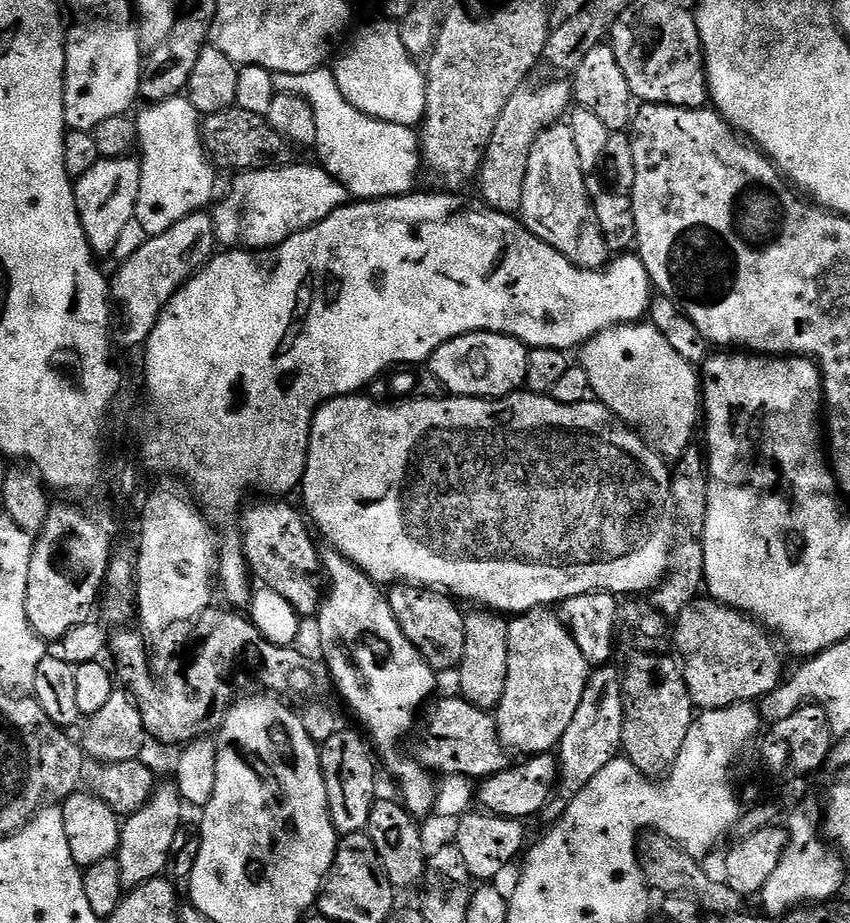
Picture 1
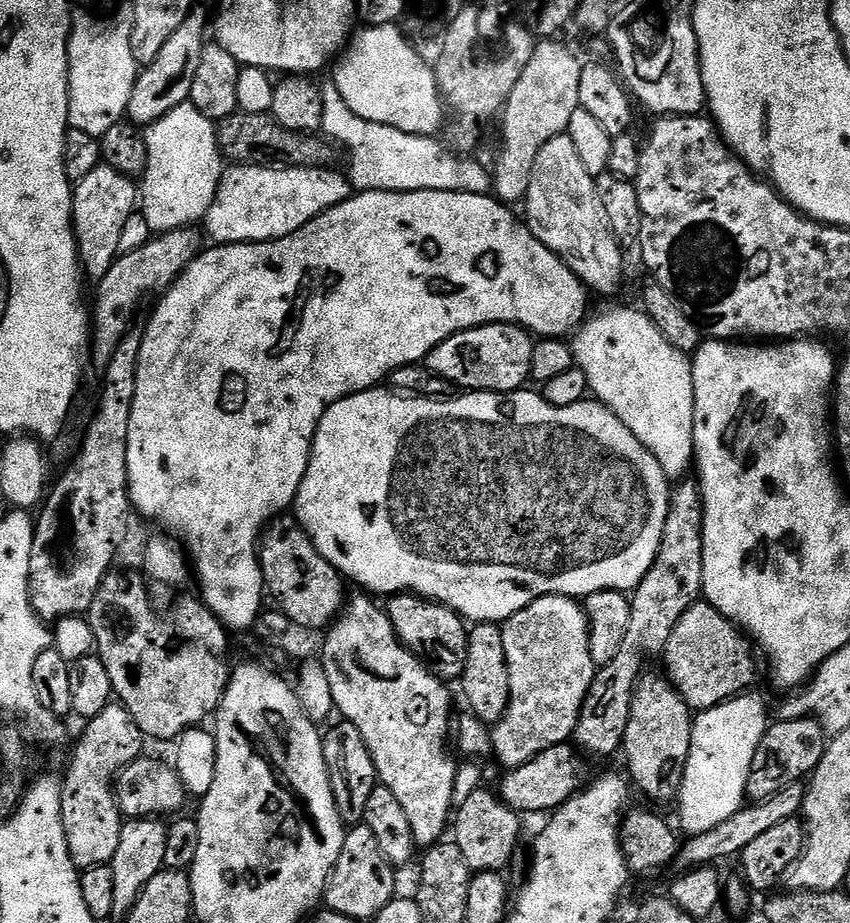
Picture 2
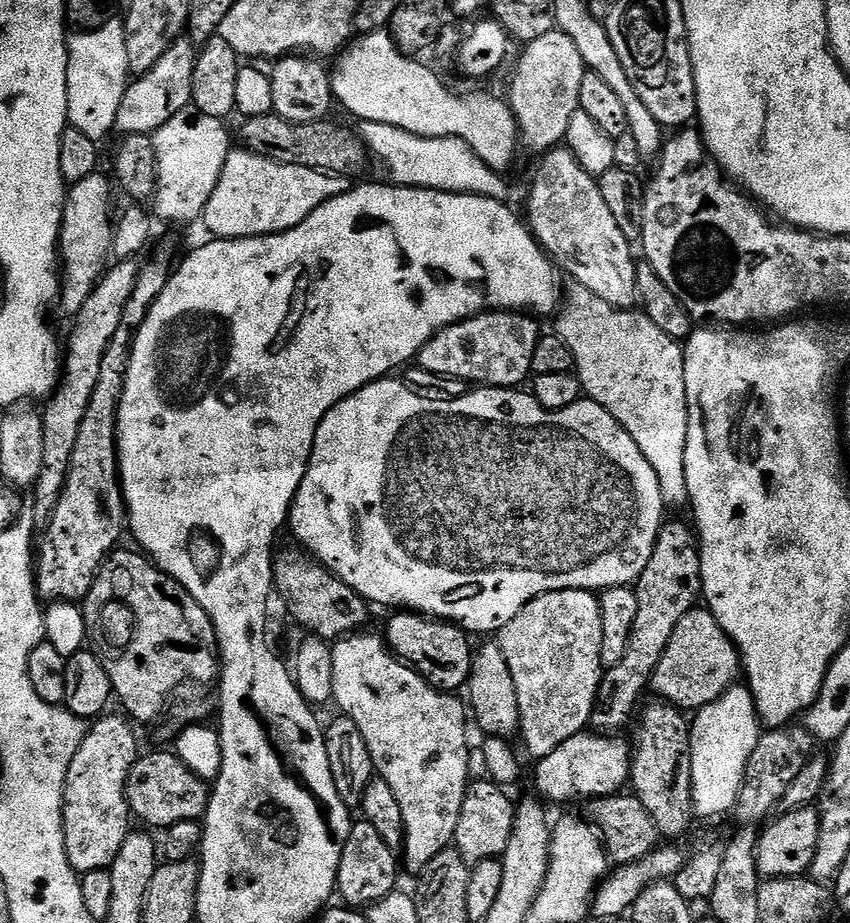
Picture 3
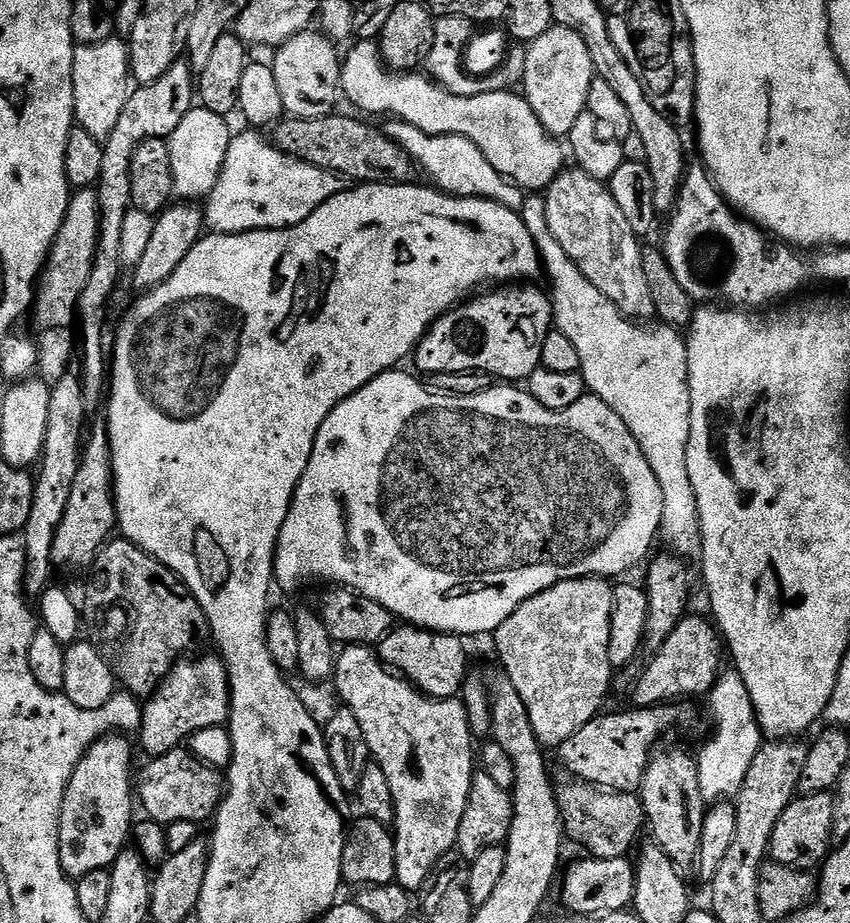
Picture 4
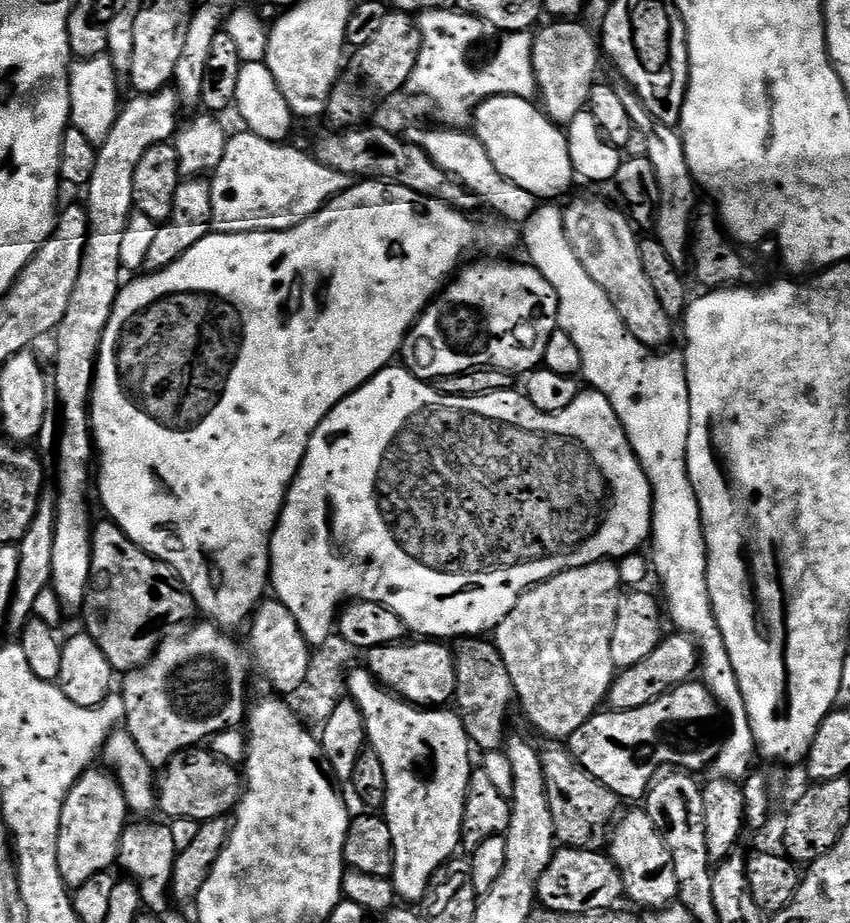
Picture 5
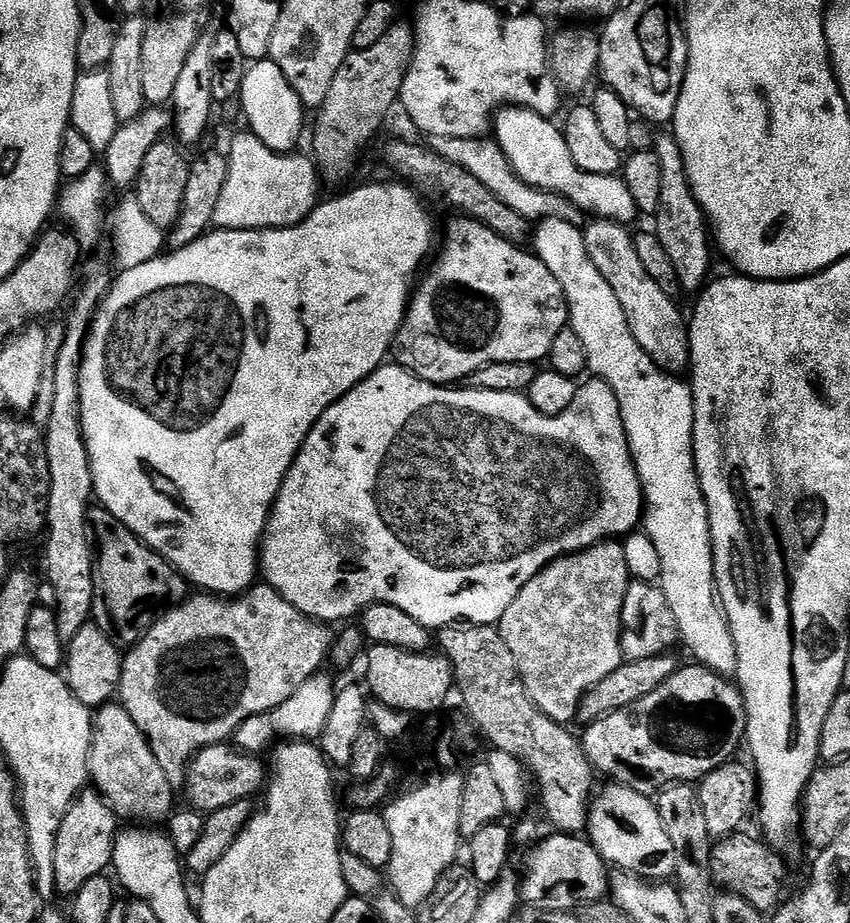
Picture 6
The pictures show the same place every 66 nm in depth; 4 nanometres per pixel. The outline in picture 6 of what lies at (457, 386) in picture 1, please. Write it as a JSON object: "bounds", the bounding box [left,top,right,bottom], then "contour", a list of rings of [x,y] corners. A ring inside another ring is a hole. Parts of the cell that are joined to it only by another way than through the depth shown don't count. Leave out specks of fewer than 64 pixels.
{"bounds":[395,215,570,386],"contour":[[[461,215],[452,219],[456,220],[450,221],[448,229],[442,232],[442,243],[438,248],[440,260],[431,261],[428,277],[426,272],[408,301],[408,311],[396,335],[395,363],[421,380],[452,386],[467,381],[478,370],[494,362],[536,364],[547,361],[554,338],[570,324],[566,294],[558,278],[554,278],[531,251],[506,242],[506,238],[494,234],[494,230],[482,222]]]}

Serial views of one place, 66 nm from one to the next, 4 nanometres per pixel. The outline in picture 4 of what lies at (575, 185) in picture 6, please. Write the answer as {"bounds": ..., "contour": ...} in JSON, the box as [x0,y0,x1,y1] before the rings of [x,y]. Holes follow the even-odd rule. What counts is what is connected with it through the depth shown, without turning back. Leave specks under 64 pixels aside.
{"bounds":[340,40,565,194],"contour":[[[361,40],[353,43],[348,57],[343,57],[340,66],[340,90],[343,99],[349,100],[356,108],[369,112],[372,116],[396,116],[397,121],[414,126],[431,136],[461,136],[470,138],[482,154],[486,154],[486,162],[498,170],[505,180],[516,185],[521,190],[536,194],[547,189],[552,179],[565,167],[564,156],[555,139],[538,122],[534,110],[530,110],[528,101],[523,95],[512,90],[501,90],[499,92],[483,92],[473,96],[455,96],[452,92],[440,87],[435,80],[427,75],[401,74],[389,70],[382,63],[379,43],[376,40]]]}

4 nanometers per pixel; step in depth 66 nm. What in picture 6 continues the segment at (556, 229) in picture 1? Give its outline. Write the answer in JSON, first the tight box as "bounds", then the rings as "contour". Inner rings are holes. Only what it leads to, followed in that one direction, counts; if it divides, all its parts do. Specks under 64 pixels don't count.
{"bounds":[583,220,692,374],"contour":[[[613,220],[591,221],[589,228],[583,229],[584,245],[588,251],[590,262],[598,266],[598,274],[610,282],[610,290],[614,290],[618,302],[622,302],[622,314],[626,314],[626,322],[630,326],[630,334],[650,354],[655,364],[666,373],[684,374],[689,371],[692,358],[692,347],[688,337],[689,321],[680,313],[680,308],[673,296],[666,294],[638,259],[638,250],[634,250],[634,236],[623,224],[615,224]]]}

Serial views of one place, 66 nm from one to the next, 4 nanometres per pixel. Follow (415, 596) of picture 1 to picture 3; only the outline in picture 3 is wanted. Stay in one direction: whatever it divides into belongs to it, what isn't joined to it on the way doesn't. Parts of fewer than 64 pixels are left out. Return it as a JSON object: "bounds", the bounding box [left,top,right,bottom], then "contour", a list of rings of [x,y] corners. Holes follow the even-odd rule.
{"bounds":[382,610,474,694],"contour":[[[400,610],[389,616],[392,617],[382,629],[382,635],[398,659],[409,664],[427,684],[439,692],[456,694],[467,685],[472,669],[474,644],[468,641],[471,640],[469,633],[459,624],[421,616],[411,610]]]}

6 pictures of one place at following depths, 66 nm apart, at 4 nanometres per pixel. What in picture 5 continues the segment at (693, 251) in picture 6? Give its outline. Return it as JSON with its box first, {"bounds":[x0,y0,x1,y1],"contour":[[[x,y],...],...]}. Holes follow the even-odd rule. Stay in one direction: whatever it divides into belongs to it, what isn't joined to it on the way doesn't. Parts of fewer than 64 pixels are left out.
{"bounds":[612,79,698,269],"contour":[[[617,79],[612,84],[612,89],[614,94],[618,94],[625,110],[630,114],[636,131],[646,137],[648,161],[650,166],[654,166],[654,175],[658,178],[654,238],[662,246],[662,250],[666,250],[670,262],[674,262],[676,268],[683,269],[686,264],[686,245],[689,243],[690,229],[694,224],[692,207],[696,204],[696,192],[698,193],[698,185],[692,178],[692,171],[686,158],[684,139],[676,128],[666,126],[661,120],[654,118],[650,110],[646,110],[642,98],[638,98],[638,94],[626,81]]]}

